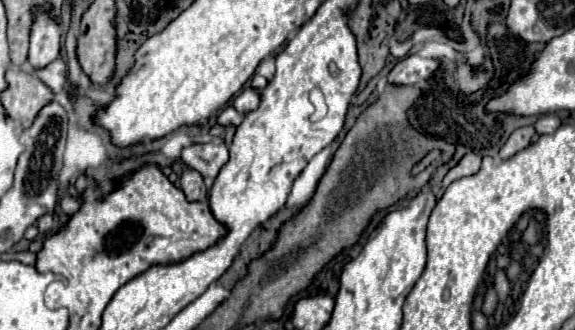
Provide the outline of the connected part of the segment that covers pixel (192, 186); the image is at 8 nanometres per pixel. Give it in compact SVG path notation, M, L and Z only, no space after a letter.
M186 168L180 176L180 188L186 194L188 200L206 200L208 198L208 188L204 186L202 174L198 174L192 168Z

